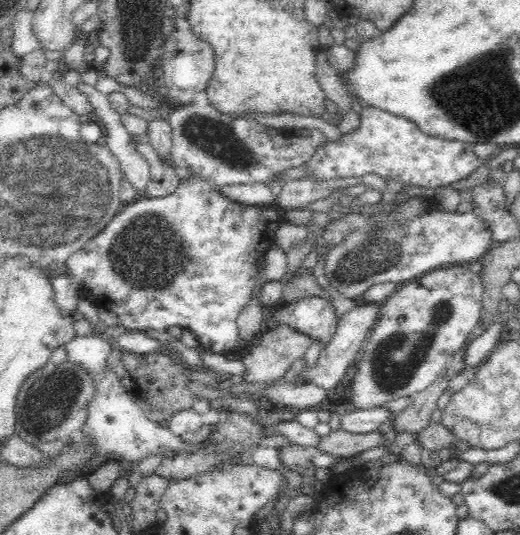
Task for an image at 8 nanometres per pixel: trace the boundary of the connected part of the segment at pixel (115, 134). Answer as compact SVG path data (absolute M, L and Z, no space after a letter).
M81 78L76 82L78 89L88 98L90 108L104 121L108 129L107 148L120 161L127 173L129 183L141 194L144 194L149 177L149 165L132 144L131 136L124 128L121 115L108 102L107 95L96 89Z

